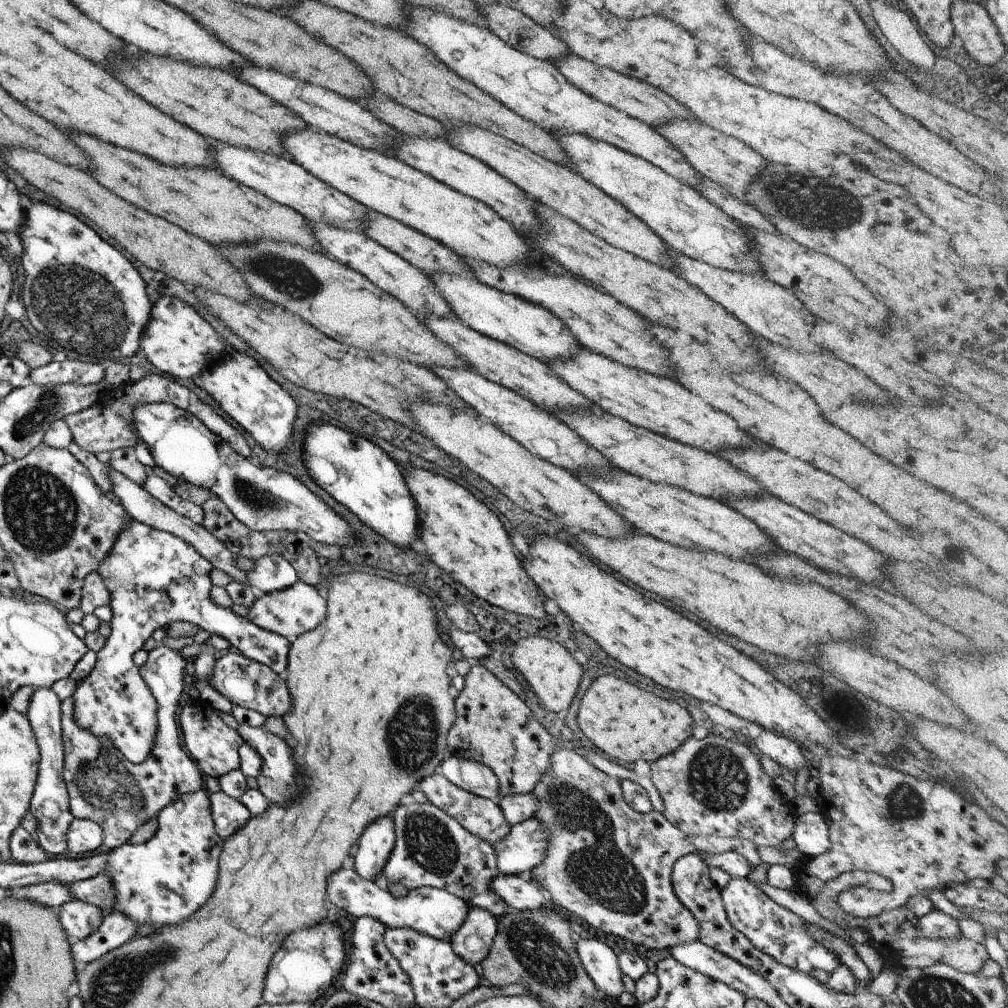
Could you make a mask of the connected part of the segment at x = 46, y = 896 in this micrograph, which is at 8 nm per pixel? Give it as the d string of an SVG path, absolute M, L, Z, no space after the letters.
M51 881L4 891L5 897L13 896L15 900L33 900L33 902L37 902L41 906L56 908L73 900L67 886L69 886L69 883Z

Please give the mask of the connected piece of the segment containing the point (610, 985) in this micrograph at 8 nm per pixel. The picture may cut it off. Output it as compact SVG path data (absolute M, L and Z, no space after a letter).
M575 937L575 952L587 976L602 996L616 1001L624 991L616 955L603 942Z

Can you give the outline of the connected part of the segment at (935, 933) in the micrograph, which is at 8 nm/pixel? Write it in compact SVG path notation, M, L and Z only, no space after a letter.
M931 910L920 916L914 924L917 934L923 938L950 939L961 938L957 921L941 911Z

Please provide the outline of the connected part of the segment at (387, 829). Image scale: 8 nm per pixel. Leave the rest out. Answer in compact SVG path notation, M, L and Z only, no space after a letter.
M392 814L375 820L365 828L361 838L355 842L353 864L349 866L365 880L375 880L385 866L395 842Z

